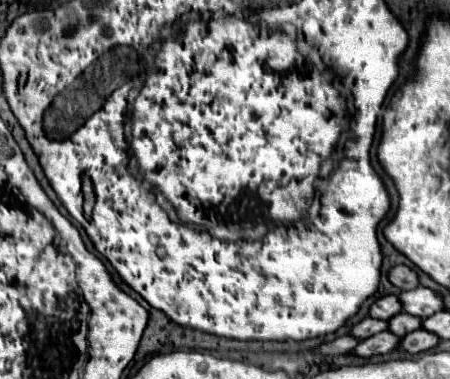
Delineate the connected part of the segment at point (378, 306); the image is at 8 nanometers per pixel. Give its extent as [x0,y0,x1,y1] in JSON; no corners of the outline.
[369,296,401,320]

